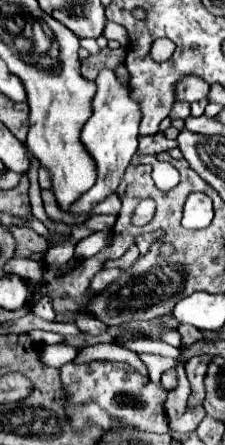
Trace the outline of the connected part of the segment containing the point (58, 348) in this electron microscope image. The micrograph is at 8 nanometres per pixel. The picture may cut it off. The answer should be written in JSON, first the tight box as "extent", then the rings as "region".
{"extent":[40,344,78,368],"region":[[[52,344],[52,346],[42,346],[40,348],[40,362],[52,368],[60,368],[76,358],[78,350],[66,344]]]}

